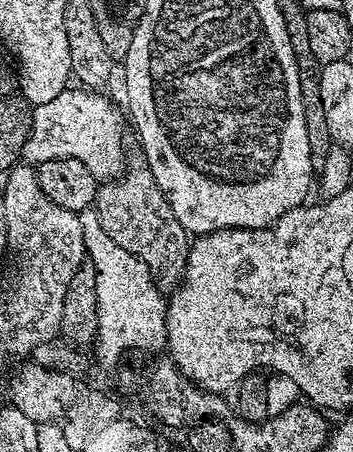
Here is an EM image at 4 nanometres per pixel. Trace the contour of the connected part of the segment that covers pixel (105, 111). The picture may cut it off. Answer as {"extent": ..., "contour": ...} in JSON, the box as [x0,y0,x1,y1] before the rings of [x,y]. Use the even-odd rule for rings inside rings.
{"extent":[22,86,126,182],"contour":[[[68,86],[56,94],[52,102],[37,105],[30,133],[24,142],[22,160],[37,166],[49,160],[76,158],[92,170],[99,182],[117,180],[123,175],[122,163],[126,160],[126,148],[122,145],[122,116],[117,106],[102,95],[106,94],[81,86]]]}

